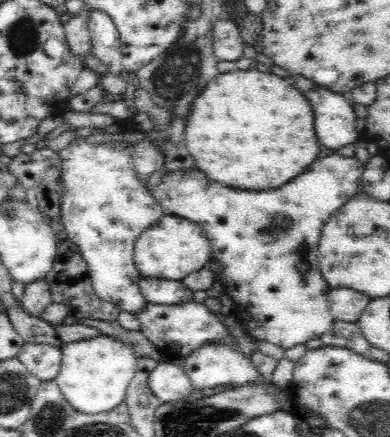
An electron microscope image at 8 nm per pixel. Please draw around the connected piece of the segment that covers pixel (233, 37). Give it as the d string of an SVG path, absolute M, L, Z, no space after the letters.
M223 16L213 22L213 51L220 61L236 62L243 54L243 40L232 20Z

